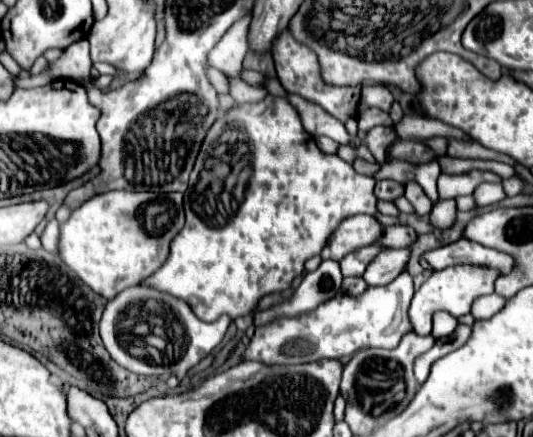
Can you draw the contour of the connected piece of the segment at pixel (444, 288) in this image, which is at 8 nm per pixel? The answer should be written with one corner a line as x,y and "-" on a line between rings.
453,265
443,271
435,271
415,293
411,307
409,307
409,317
413,323
415,333
419,335
429,335
433,327
433,313
437,311
447,311
453,317
461,317
471,311
471,303
481,297
493,293
493,283
499,277
497,269
485,267
485,265

